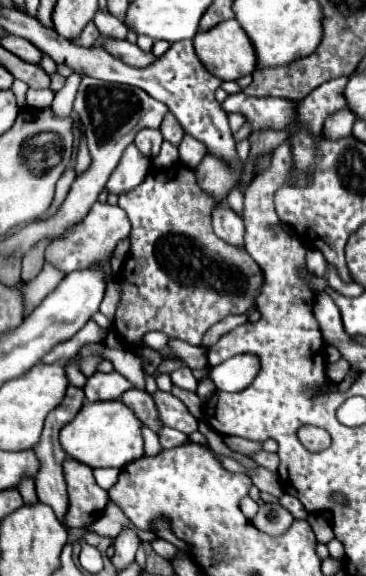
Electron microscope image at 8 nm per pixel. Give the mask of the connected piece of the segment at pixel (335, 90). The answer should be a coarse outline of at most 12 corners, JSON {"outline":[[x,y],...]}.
{"outline":[[348,78],[318,86],[298,105],[298,122],[318,138],[326,116],[348,108]]}

